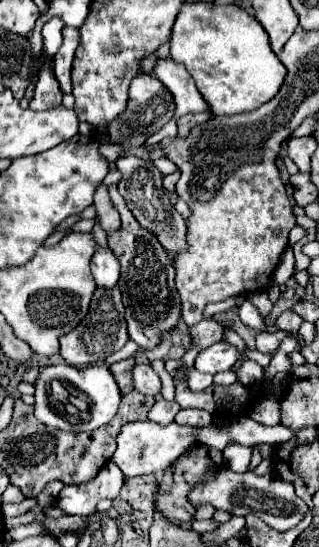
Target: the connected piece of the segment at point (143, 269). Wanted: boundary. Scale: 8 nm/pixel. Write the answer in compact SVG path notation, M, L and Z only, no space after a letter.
M110 187L110 197L122 217L122 229L110 235L108 243L122 265L118 287L122 291L122 299L126 307L128 335L142 349L150 349L158 345L160 337L166 335L170 329L174 329L180 319L180 295L176 295L176 287L174 287L174 267L172 261L168 259L166 249L160 245L158 237L140 227L140 223L134 219L132 211L126 207L126 201L122 199L116 187Z

